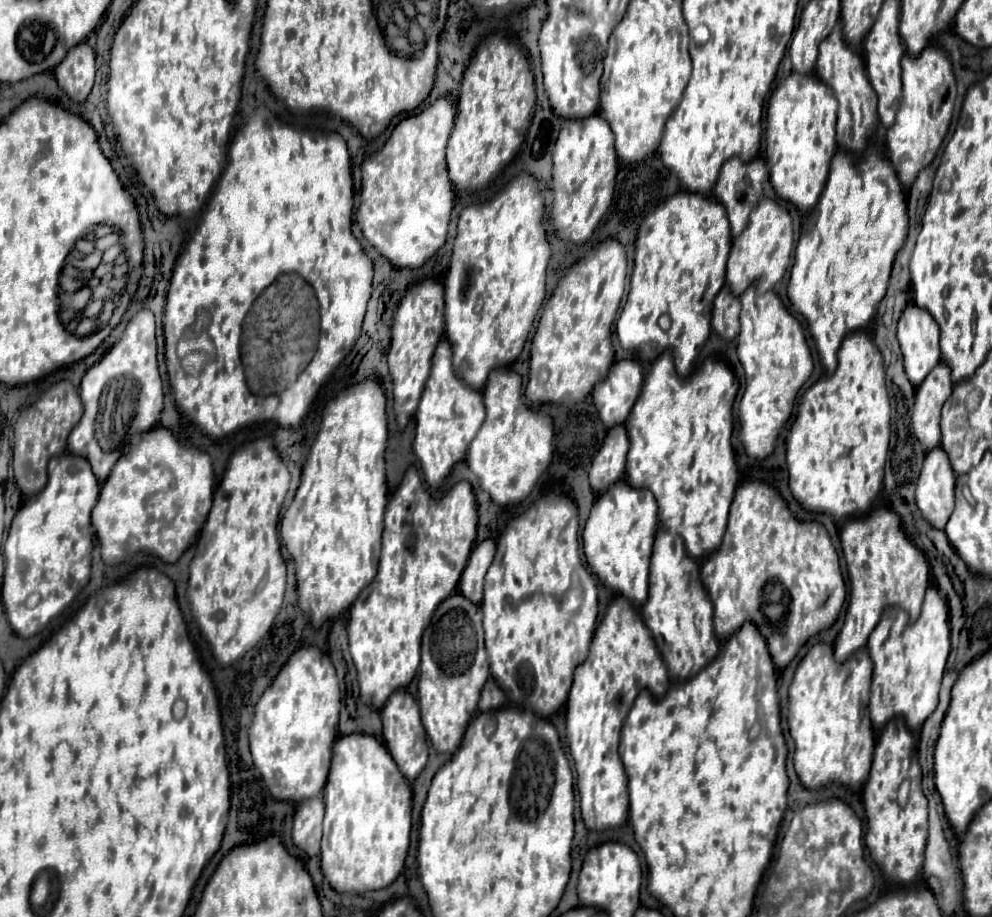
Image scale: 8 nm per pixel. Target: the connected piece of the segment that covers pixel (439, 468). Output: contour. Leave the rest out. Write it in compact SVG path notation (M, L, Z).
M439 340L433 354L431 378L425 384L419 408L415 412L417 428L415 428L415 440L413 440L413 450L421 460L425 480L431 486L439 486L443 478L449 474L449 470L453 468L453 464L465 456L469 442L479 432L483 420L485 420L483 392L467 386L461 378L455 376L453 346L449 340Z

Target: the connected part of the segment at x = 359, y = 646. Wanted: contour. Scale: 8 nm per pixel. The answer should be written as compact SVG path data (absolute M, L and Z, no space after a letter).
M411 466L387 504L383 548L381 548L377 576L367 588L361 590L361 594L349 608L349 622L347 622L349 652L357 668L361 700L365 704L383 708L385 700L397 688L405 688L415 676L419 668L419 648L425 624L429 624L429 616L433 616L437 604L441 604L441 600L445 600L449 594L457 590L457 582L473 548L475 536L477 536L477 506L471 484L461 480L453 484L451 490L445 492L445 496L433 498L423 488L417 470Z

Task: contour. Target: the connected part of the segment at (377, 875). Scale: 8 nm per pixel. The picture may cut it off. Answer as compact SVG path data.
M353 732L347 736L339 736L335 740L333 746L333 760L331 760L331 770L329 770L329 778L327 784L323 788L323 800L325 800L325 820L323 820L323 842L321 842L321 870L327 878L327 882L337 890L337 892L367 892L367 890L379 890L389 886L397 874L403 870L405 864L405 856L407 856L407 848L409 848L409 832L411 832L411 786L405 780L405 776L401 776L397 764L393 762L393 758L389 756L387 748L371 734L361 734L361 732Z

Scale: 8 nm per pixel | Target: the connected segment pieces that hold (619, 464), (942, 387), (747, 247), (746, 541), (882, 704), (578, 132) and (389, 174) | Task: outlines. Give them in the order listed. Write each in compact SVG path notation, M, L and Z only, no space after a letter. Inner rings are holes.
M617 424L609 428L603 446L589 470L589 482L595 492L603 492L605 488L623 478L627 452L629 452L629 438L625 426Z
M939 362L917 386L913 408L913 430L925 450L931 450L941 442L939 412L943 402L949 398L951 392L949 388L953 390L953 380L951 370L945 362Z
M763 196L759 200L759 204L751 210L749 222L743 228L743 232L737 238L733 238L733 242L731 242L731 254L727 260L729 288L733 288L733 292L737 292L737 296L741 296L753 280L761 280L759 292L773 288L789 266L791 250L793 250L793 226L791 226L789 210L781 204L777 204L775 200Z
M747 480L737 488L729 512L727 532L721 546L701 564L701 580L715 608L715 634L719 638L727 638L729 634L737 632L745 620L753 620L769 642L769 650L777 668L785 668L813 634L831 626L845 602L845 584L839 556L825 526L819 522L797 520L783 496L771 484L761 480Z
M935 586L925 590L925 600L921 614L915 622L905 624L903 630L893 630L893 620L897 618L899 608L891 606L883 610L883 616L875 630L869 636L867 648L873 660L873 684L869 712L871 722L879 730L893 716L905 718L911 730L921 728L927 716L937 706L937 694L949 656L949 622L947 622L947 604Z
M593 114L581 120L565 120L555 142L553 152L553 210L551 220L557 236L583 244L591 238L593 230L605 216L617 174L617 152L613 148L613 132L601 114Z
M439 96L417 116L401 120L389 140L363 162L361 204L357 224L363 236L397 268L423 266L447 238L455 188L445 164L445 146L455 110L447 96Z

